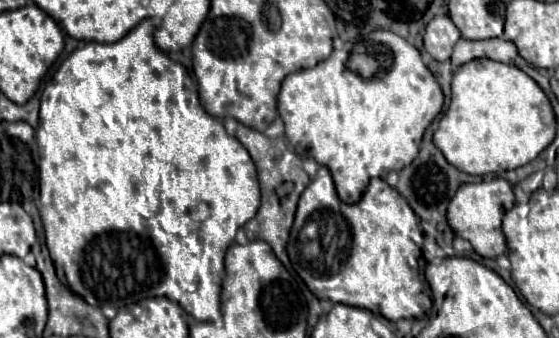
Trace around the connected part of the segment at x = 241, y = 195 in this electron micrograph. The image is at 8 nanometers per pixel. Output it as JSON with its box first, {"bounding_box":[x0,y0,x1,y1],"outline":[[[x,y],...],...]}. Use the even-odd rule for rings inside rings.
{"bounding_box":[16,19,260,321],"outline":[[[144,19],[116,43],[88,43],[82,49],[76,49],[60,65],[52,81],[42,91],[39,125],[37,129],[32,127],[34,135],[16,133],[16,137],[21,136],[21,141],[29,145],[33,161],[38,166],[40,197],[34,202],[42,215],[46,246],[54,261],[56,273],[64,285],[68,285],[76,295],[80,295],[86,303],[94,307],[102,307],[106,303],[112,307],[124,307],[128,303],[136,303],[152,295],[156,297],[162,295],[180,303],[180,307],[184,307],[184,311],[196,317],[198,321],[220,321],[222,319],[220,285],[224,277],[222,261],[224,261],[226,249],[236,237],[236,231],[256,215],[256,209],[260,205],[258,177],[256,177],[254,161],[250,153],[246,153],[244,145],[232,135],[228,135],[222,121],[208,115],[200,105],[196,81],[188,75],[188,71],[180,63],[172,61],[166,53],[162,53],[156,47],[154,29],[156,27],[152,19]]]}

